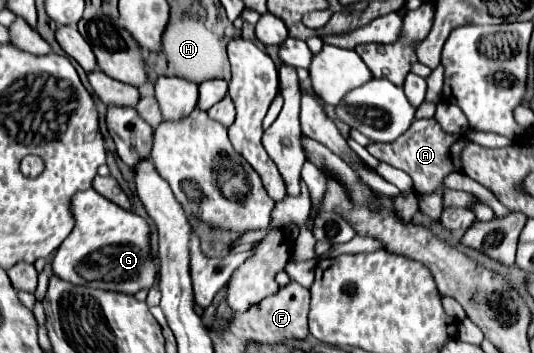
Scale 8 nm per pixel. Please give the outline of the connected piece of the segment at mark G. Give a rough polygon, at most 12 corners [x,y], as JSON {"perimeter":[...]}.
{"perimeter":[[93,188],[55,276],[123,294],[153,286],[149,224]]}

